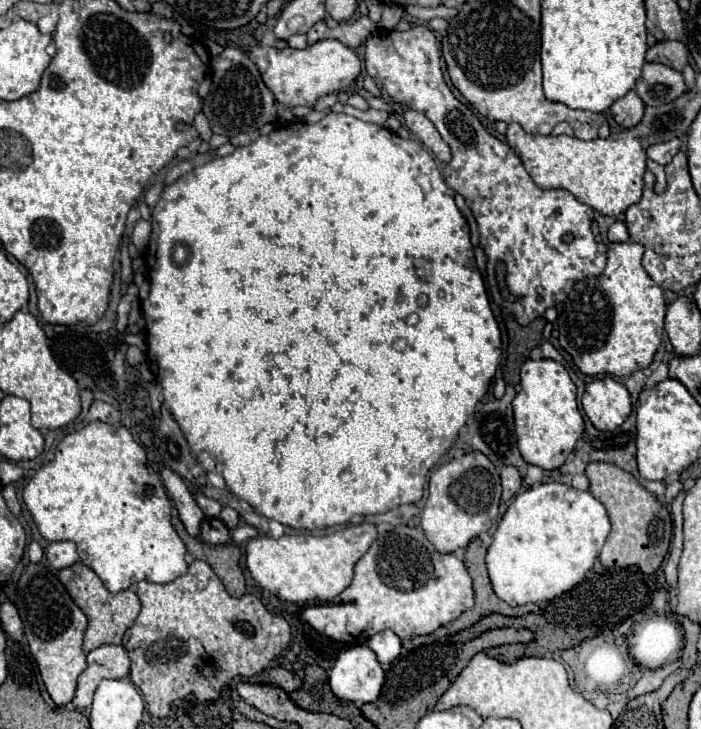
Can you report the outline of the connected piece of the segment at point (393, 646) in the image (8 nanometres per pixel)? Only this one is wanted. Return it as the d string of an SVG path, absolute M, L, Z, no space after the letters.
M380 631L372 635L366 645L378 655L380 663L392 663L394 659L398 659L402 649L402 641L394 631Z

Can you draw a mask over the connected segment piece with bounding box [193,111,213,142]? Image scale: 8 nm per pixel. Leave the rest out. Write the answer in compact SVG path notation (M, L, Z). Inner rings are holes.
M202 111L196 115L193 126L197 129L199 136L203 141L208 142L210 140L213 132L210 129L208 120Z

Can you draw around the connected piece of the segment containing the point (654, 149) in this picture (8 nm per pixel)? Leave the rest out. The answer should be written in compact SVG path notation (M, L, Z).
M672 139L672 141L668 141L668 143L652 145L652 147L648 149L648 157L650 157L652 161L660 163L660 165L668 165L668 163L672 161L674 153L678 153L680 145L682 145L682 143L680 143L680 139Z

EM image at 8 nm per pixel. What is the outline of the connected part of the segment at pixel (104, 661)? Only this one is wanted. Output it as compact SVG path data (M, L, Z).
M102 645L88 653L88 669L78 677L78 689L72 699L76 709L90 709L94 691L102 679L124 679L130 673L130 659L122 645Z

